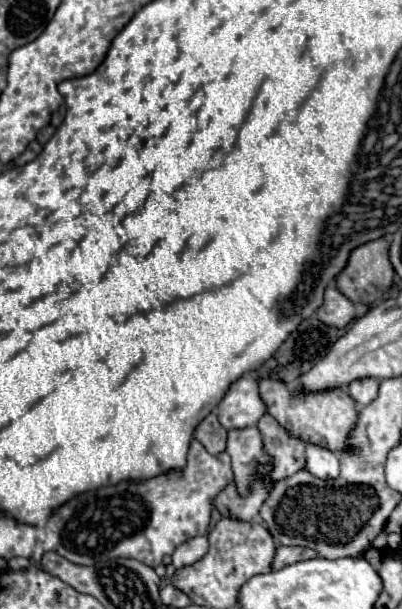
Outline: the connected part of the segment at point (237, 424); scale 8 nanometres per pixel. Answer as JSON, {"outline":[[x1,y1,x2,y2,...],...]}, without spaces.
{"outline":[[251,375,239,377,217,405,217,417,225,429,253,427,265,411,267,407,259,397,259,383]]}

